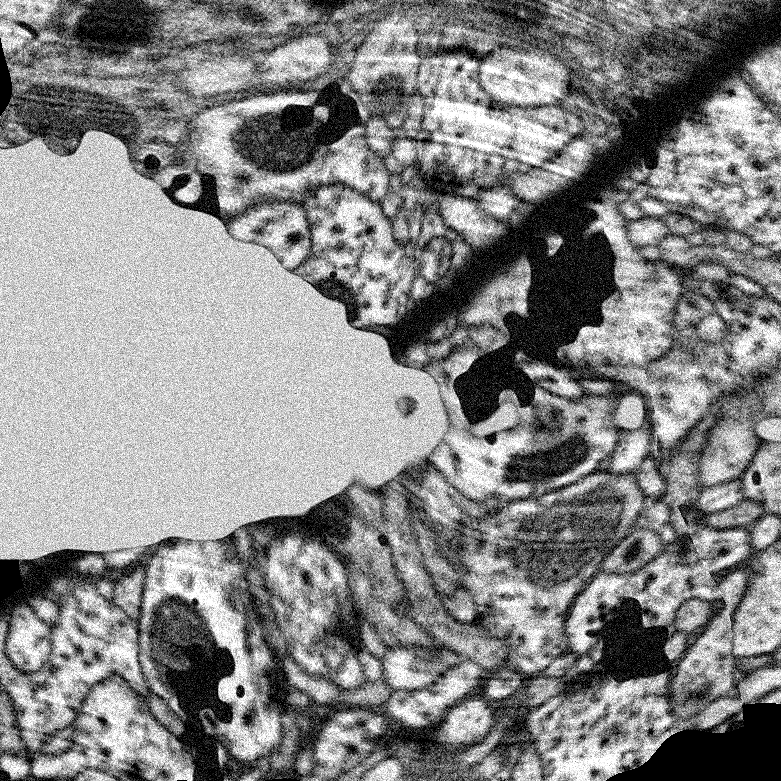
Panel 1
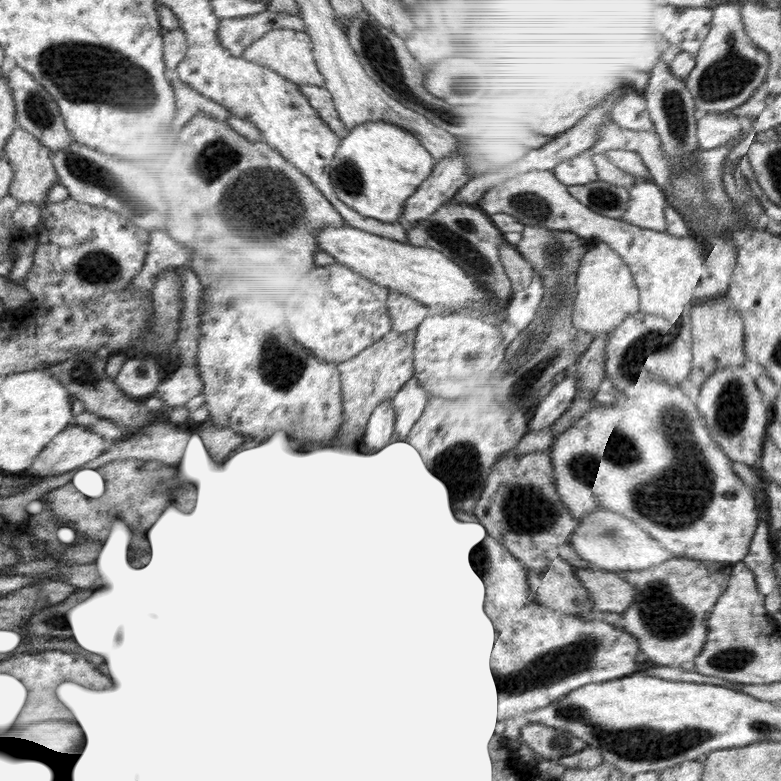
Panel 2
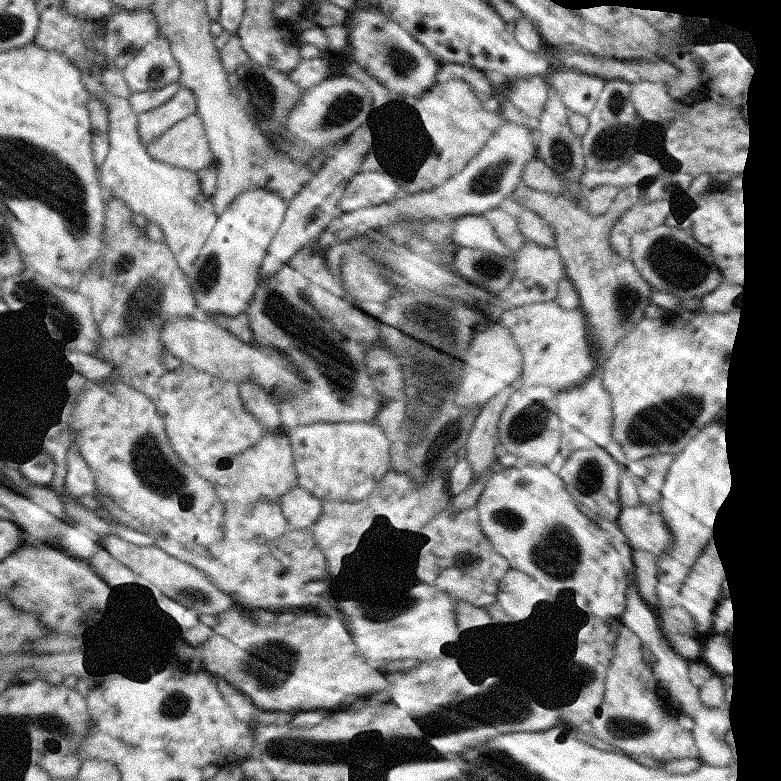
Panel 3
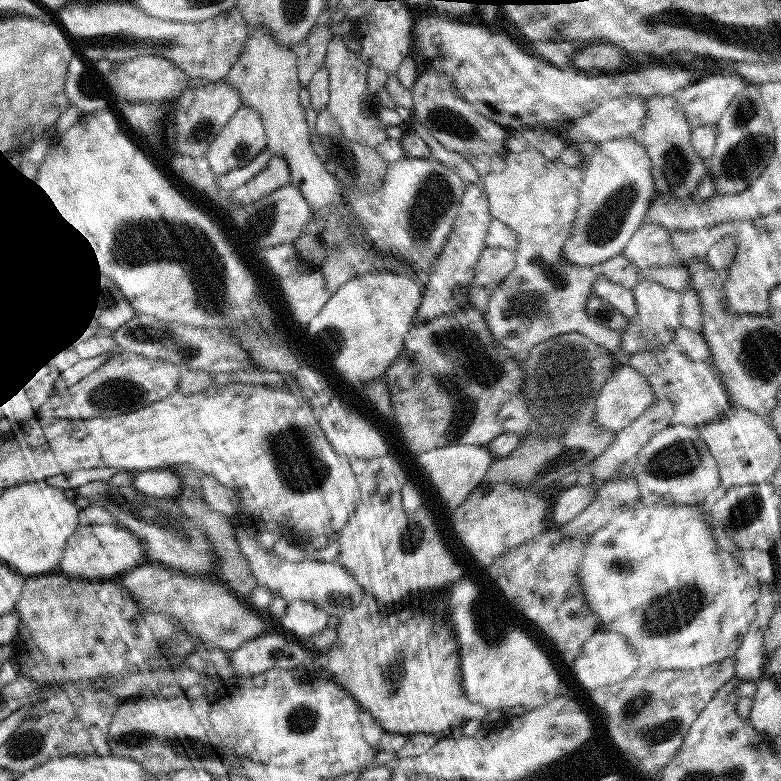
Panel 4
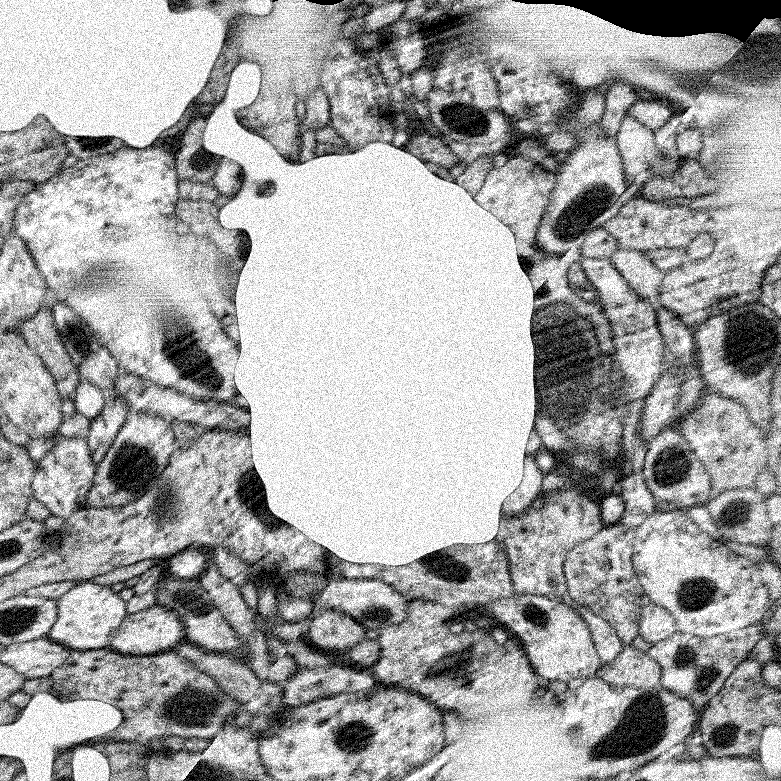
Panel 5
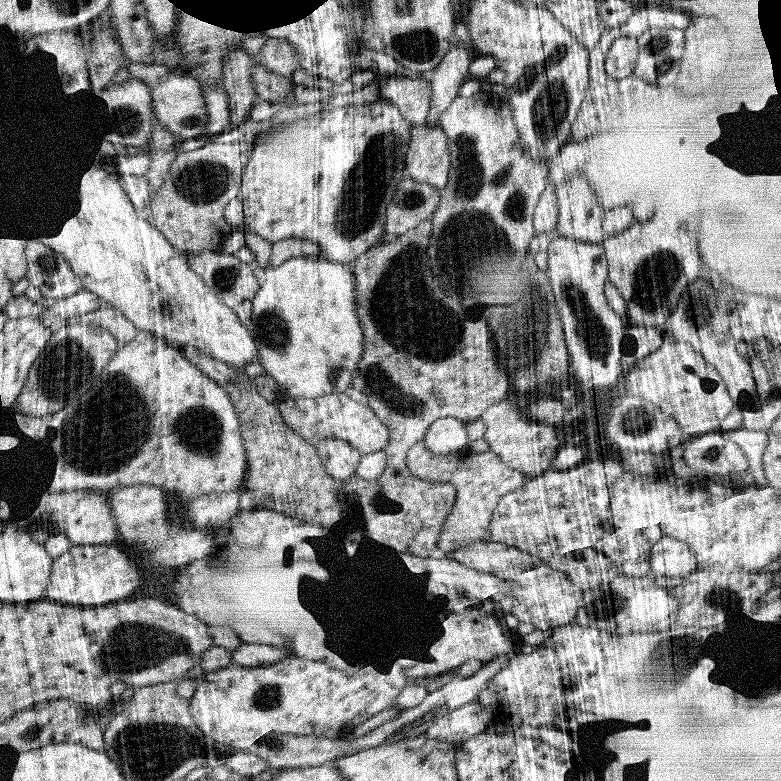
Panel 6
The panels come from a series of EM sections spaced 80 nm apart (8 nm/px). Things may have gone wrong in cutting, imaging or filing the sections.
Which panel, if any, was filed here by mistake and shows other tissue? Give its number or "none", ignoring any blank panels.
1

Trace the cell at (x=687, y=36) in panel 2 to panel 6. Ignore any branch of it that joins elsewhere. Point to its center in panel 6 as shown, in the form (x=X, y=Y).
(x=645, y=19)

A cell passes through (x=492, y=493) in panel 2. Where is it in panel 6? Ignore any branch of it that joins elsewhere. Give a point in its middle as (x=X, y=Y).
(x=555, y=518)

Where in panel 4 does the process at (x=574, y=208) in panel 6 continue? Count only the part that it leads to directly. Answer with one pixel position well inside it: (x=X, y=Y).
(x=658, y=318)

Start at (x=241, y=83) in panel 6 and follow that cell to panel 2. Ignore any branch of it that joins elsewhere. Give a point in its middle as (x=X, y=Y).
(x=237, y=34)

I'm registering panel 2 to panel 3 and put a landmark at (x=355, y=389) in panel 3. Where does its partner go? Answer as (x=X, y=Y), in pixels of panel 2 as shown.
(x=499, y=293)

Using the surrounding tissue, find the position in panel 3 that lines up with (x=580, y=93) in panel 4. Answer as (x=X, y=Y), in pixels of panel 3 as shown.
(x=507, y=49)

